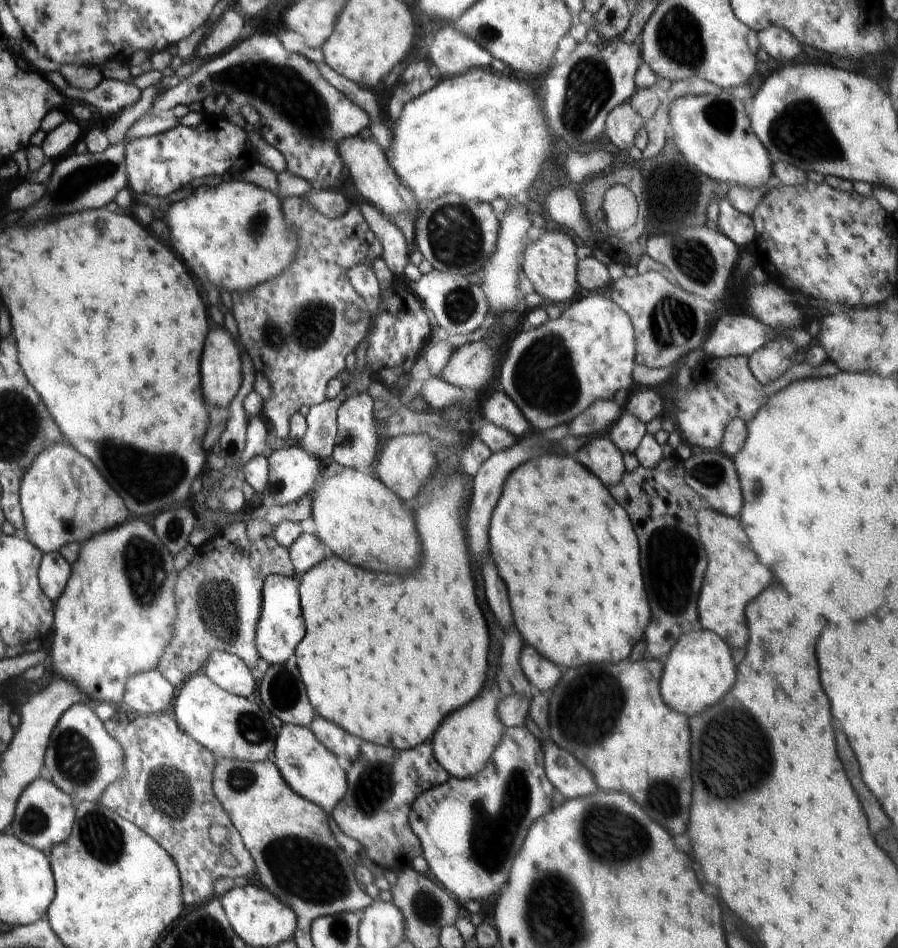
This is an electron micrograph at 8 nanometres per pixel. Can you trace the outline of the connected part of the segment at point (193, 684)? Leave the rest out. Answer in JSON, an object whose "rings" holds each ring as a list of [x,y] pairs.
{"rings":[[[203,672],[190,676],[182,686],[182,690],[175,696],[171,713],[174,716],[178,726],[191,738],[194,738],[198,744],[210,751],[215,757],[225,757],[226,759],[237,759],[248,762],[264,762],[268,755],[274,752],[278,729],[273,726],[270,714],[264,712],[258,704],[251,698],[243,698],[225,692],[219,688]]]}

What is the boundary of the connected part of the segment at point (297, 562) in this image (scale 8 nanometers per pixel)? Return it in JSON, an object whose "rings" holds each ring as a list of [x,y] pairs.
{"rings":[[[302,532],[289,547],[290,560],[297,574],[305,574],[319,564],[330,553],[328,548],[316,538],[316,534]]]}

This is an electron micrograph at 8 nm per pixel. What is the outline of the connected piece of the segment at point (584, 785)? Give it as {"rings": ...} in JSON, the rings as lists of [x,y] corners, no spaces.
{"rings":[[[548,737],[542,741],[544,768],[548,780],[565,798],[584,798],[598,790],[588,768],[584,768],[568,750],[560,748]]]}

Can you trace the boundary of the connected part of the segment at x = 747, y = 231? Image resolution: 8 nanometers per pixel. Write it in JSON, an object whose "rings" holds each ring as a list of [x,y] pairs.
{"rings":[[[727,200],[719,203],[720,216],[718,216],[718,228],[736,244],[750,248],[756,237],[756,230],[749,215],[735,210]]]}

